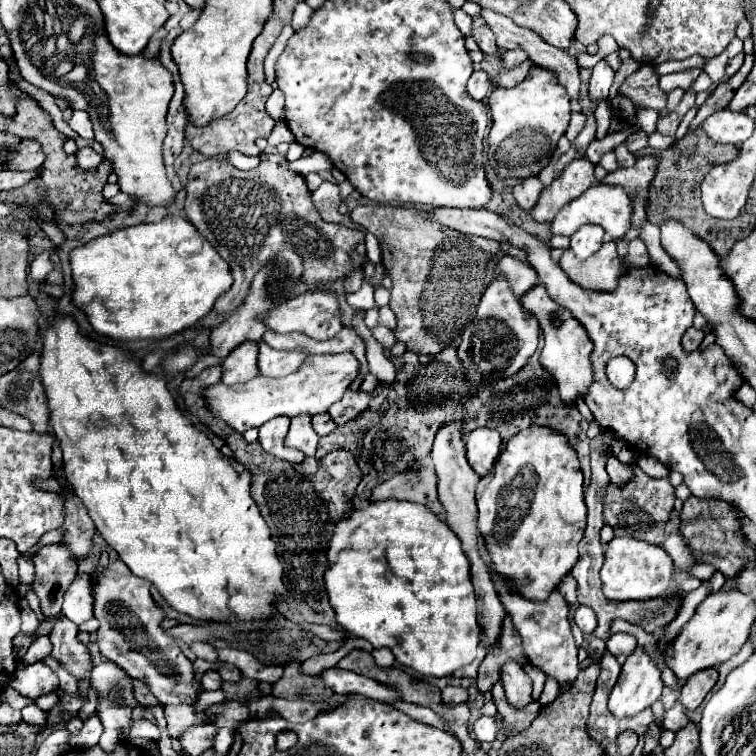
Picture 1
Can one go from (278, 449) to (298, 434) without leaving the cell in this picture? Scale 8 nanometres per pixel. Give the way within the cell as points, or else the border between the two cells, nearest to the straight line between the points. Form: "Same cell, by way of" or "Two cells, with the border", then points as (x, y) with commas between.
Two cells, with the border (290, 419), (290, 428), (289, 433), (286, 437), (286, 445), (299, 449), (307, 458)

